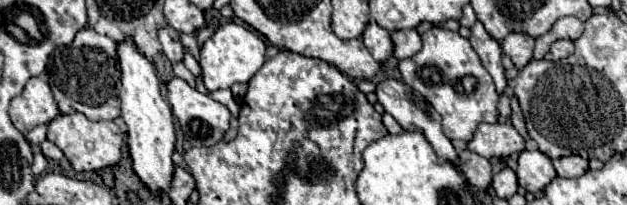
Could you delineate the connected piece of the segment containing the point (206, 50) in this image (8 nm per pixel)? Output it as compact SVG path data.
M225 23L221 25L205 43L201 49L201 71L203 71L203 81L209 91L217 89L229 89L235 83L247 83L267 61L265 57L265 41L249 31L243 25L237 23Z

